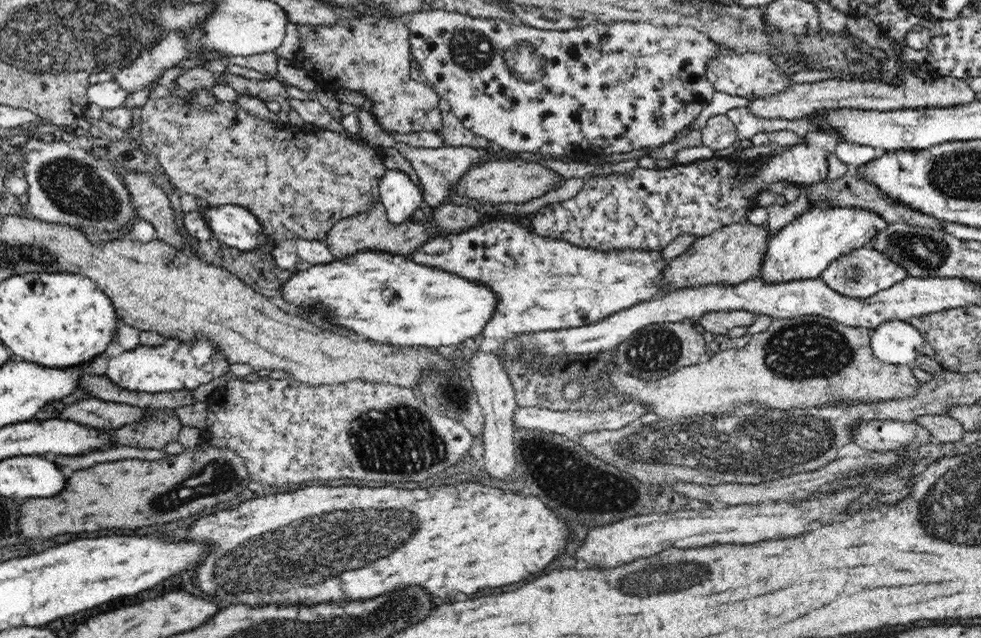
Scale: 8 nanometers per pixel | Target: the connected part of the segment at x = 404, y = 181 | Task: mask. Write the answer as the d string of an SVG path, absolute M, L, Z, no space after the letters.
M388 170L379 182L379 196L380 201L384 204L386 213L388 213L388 221L394 224L400 224L401 222L412 219L412 214L423 202L420 189L406 172L400 172L400 170Z

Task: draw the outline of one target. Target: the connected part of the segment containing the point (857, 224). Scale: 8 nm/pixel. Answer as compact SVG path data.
M861 207L809 208L768 240L758 278L766 283L818 279L833 260L868 246L886 226L878 213Z

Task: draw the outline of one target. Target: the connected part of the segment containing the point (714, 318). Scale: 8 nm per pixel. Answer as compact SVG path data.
M718 310L718 312L706 312L702 318L694 320L701 330L707 330L714 334L725 334L735 326L750 326L754 322L754 313L745 310Z

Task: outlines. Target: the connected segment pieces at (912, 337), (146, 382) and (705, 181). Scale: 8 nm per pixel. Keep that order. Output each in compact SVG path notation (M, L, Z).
M887 320L870 330L870 346L873 355L888 365L911 365L922 354L923 344L921 332L909 321Z
M206 337L195 341L165 338L161 345L151 347L140 345L132 350L108 360L104 376L118 387L147 393L172 392L176 390L196 390L230 371L230 361L222 355L216 343Z
M811 129L807 132L806 144L777 149L771 158L734 161L717 155L690 164L673 164L664 169L648 169L638 166L630 172L616 176L590 177L581 190L570 200L548 204L535 212L531 219L531 230L546 238L564 240L578 247L608 252L620 249L652 249L662 251L680 234L694 234L697 238L709 235L717 228L732 223L745 223L746 211L754 208L759 193L768 190L774 182L793 183L799 186L815 185L828 176L827 155L835 153L836 144L842 137L831 130Z

